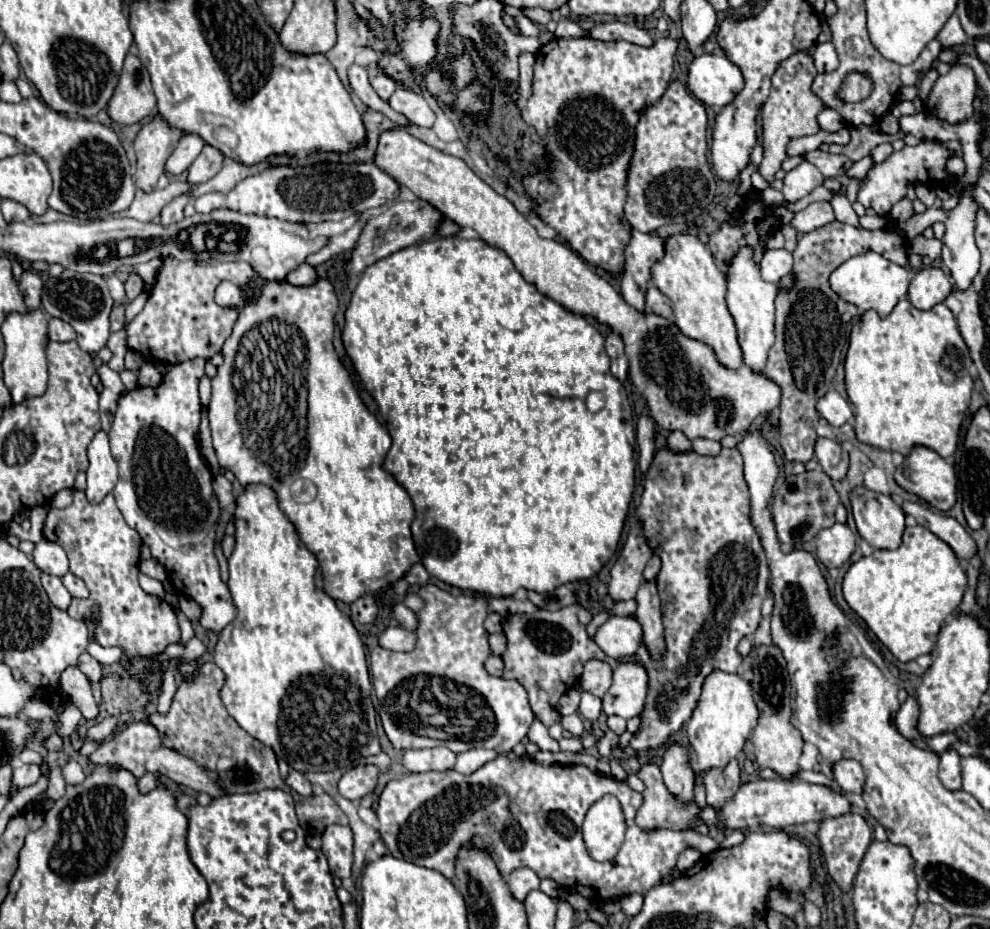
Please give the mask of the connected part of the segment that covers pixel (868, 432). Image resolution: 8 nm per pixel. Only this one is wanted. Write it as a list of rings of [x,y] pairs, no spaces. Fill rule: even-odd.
[[[903,298],[887,318],[879,318],[873,310],[865,312],[851,330],[849,350],[845,356],[845,388],[855,406],[857,440],[903,456],[907,456],[915,446],[927,446],[941,458],[949,458],[957,450],[959,428],[973,390],[973,378],[965,360],[969,360],[969,350],[957,330],[955,316],[945,304],[923,312]]]

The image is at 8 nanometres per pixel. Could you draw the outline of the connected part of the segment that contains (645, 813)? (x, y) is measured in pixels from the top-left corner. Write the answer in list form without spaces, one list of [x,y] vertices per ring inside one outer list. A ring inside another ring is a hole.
[[[647,764],[639,770],[639,778],[645,782],[643,806],[635,816],[639,828],[671,828],[683,830],[695,824],[699,816],[697,804],[681,806],[665,788],[661,770],[655,764]]]

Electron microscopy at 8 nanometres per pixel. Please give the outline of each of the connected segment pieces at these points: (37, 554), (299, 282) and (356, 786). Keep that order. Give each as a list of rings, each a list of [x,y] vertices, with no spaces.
[[[41,540],[35,544],[33,560],[39,570],[53,574],[53,576],[65,576],[69,572],[69,560],[65,550],[49,540]]]
[[[291,272],[285,280],[295,286],[311,286],[317,280],[317,272]]]
[[[355,766],[347,770],[339,780],[339,794],[349,800],[361,800],[365,794],[373,792],[377,786],[379,768],[377,766]]]

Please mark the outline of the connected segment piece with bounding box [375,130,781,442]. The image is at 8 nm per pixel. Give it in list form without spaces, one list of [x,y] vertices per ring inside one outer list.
[[[389,130],[379,136],[375,164],[409,188],[417,198],[429,202],[461,228],[473,228],[481,240],[501,248],[523,274],[523,278],[577,316],[589,316],[601,326],[617,332],[625,342],[629,378],[649,408],[649,418],[663,430],[681,430],[689,440],[709,438],[721,442],[725,436],[745,436],[755,418],[779,406],[781,390],[765,376],[755,376],[745,364],[737,370],[723,366],[713,348],[679,332],[675,322],[651,312],[639,312],[569,246],[545,240],[515,206],[487,186],[461,158],[449,156],[405,130]]]

